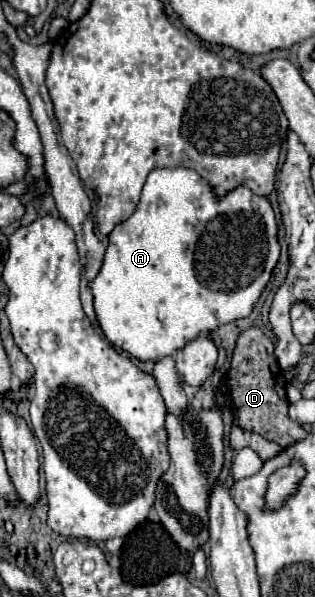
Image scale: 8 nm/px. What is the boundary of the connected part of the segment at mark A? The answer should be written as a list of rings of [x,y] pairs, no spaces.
[[[190,168],[152,170],[136,212],[118,224],[108,240],[102,270],[90,284],[96,320],[112,348],[124,350],[140,362],[166,358],[200,332],[212,332],[222,324],[250,316],[280,258],[278,228],[270,202],[250,194],[244,186],[216,202],[212,188]]]

